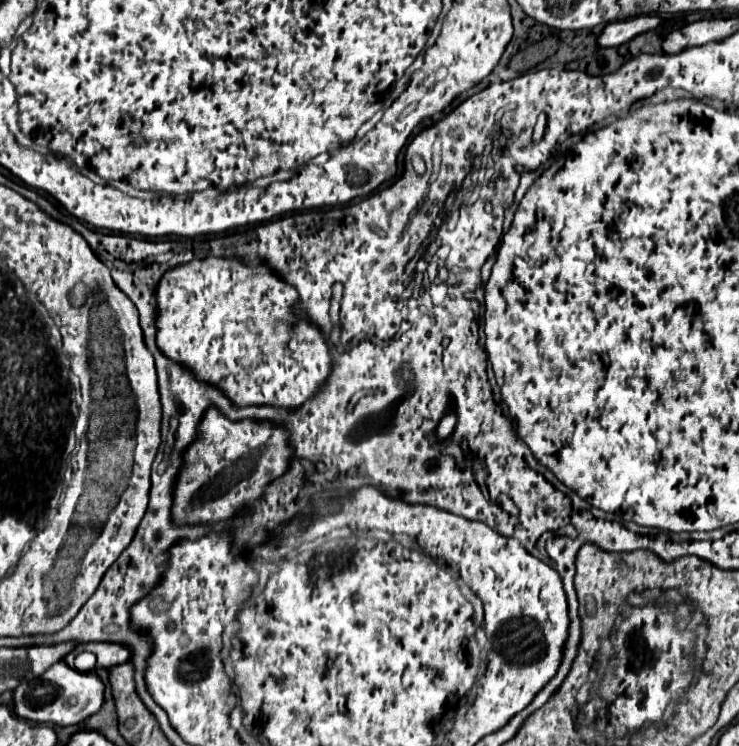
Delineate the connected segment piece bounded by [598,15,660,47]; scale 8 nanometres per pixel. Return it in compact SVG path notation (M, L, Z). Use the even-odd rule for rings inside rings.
M640 15L640 17L634 17L634 19L628 19L628 21L614 21L614 23L608 23L604 27L604 31L598 35L598 45L600 47L616 47L616 45L622 45L626 41L630 41L632 37L644 33L644 31L650 31L654 27L658 27L660 19L656 15Z

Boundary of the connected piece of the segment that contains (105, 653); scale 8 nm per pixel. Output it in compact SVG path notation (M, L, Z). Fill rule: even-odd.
M86 643L84 647L76 645L76 649L70 651L70 653L64 657L64 661L66 661L68 665L72 665L74 657L76 657L78 653L82 653L82 651L90 651L90 653L96 655L96 667L98 667L98 669L102 669L102 667L104 667L104 669L112 669L114 665L122 665L122 663L130 661L130 649L120 647L120 645L116 645L116 643Z

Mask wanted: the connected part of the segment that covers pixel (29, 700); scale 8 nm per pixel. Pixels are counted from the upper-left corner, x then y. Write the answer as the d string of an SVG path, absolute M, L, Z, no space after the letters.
M64 661L54 663L40 679L22 683L14 691L14 713L36 723L54 723L60 727L78 725L100 709L104 701L104 685L96 673L80 673Z

